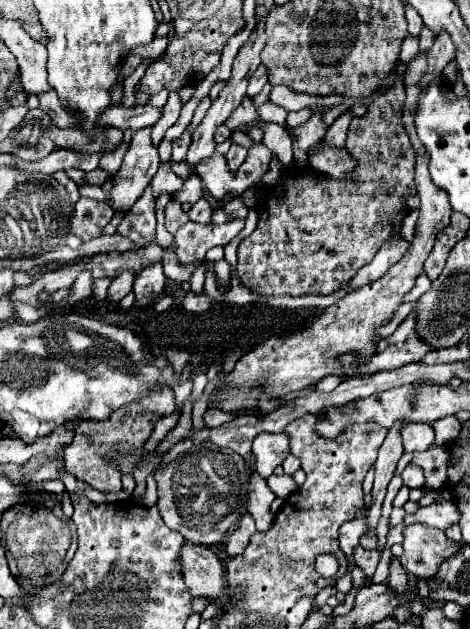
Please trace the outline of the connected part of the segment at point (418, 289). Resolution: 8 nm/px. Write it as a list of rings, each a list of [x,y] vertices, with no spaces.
[[[421,273],[419,277],[417,277],[417,281],[415,281],[415,285],[413,285],[413,289],[405,295],[405,303],[409,303],[409,301],[417,301],[425,291],[429,291],[429,287],[431,287],[431,281],[429,281],[429,277],[425,275],[425,273]]]

